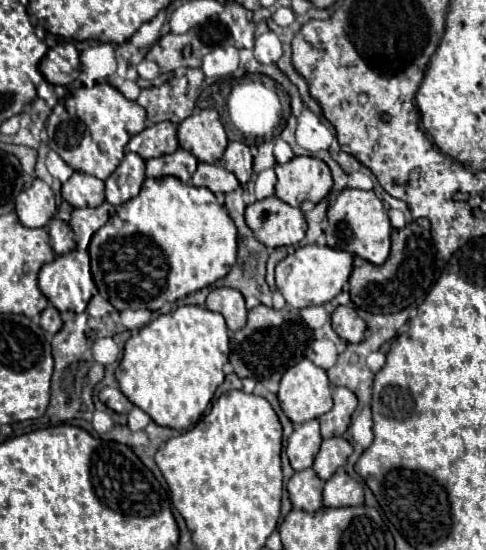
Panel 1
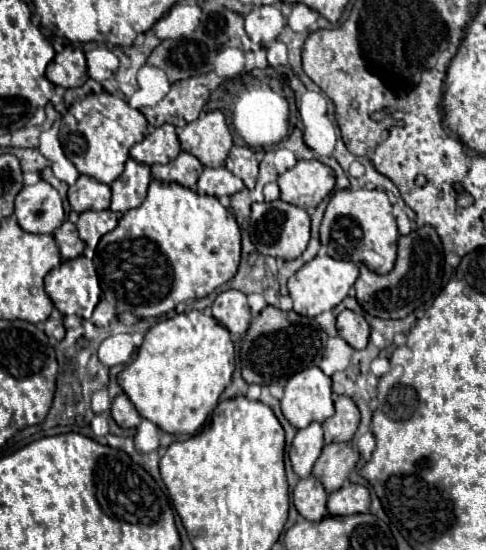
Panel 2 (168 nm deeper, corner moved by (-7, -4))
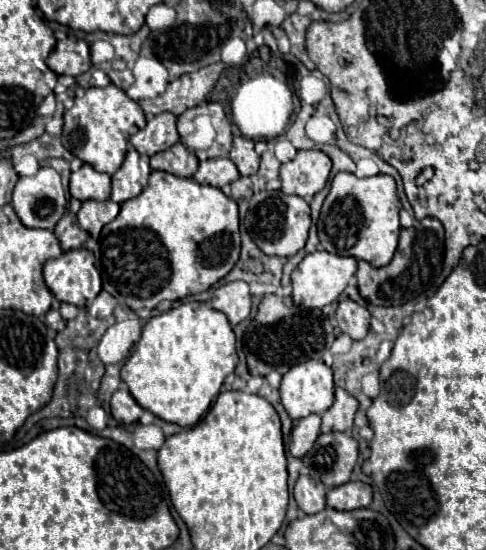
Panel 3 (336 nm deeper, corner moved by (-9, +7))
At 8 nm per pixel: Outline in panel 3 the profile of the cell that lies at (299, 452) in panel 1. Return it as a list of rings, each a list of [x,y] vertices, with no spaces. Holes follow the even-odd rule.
[[[310,414],[306,418],[296,420],[292,428],[290,454],[296,458],[302,458],[312,448],[318,436],[320,436],[320,416],[318,414]]]

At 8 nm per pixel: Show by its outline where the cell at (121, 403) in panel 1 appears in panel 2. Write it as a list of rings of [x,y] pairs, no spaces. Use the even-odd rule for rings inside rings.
[[[122,393],[112,401],[112,417],[116,421],[116,425],[120,425],[122,429],[132,429],[138,427],[142,417],[136,411],[136,407],[130,403],[130,399]]]

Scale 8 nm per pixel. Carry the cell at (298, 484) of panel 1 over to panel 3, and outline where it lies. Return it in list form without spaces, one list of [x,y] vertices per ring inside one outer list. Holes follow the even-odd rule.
[[[300,476],[296,480],[294,498],[304,514],[316,514],[326,508],[326,488],[310,476]]]

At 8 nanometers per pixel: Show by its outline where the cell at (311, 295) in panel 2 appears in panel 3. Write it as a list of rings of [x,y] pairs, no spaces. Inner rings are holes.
[[[316,250],[308,254],[298,268],[292,272],[292,298],[298,306],[304,308],[324,308],[326,304],[332,304],[348,286],[350,278],[356,274],[356,258],[352,256],[338,256],[330,254],[326,250]]]

